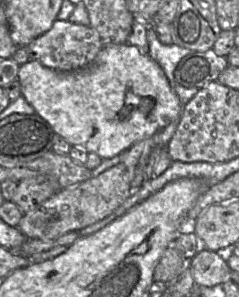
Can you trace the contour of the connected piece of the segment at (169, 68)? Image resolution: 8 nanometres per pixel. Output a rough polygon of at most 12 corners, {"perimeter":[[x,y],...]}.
{"perimeter":[[147,23],[148,55],[163,69],[173,89],[176,66],[192,51],[161,43]]}

